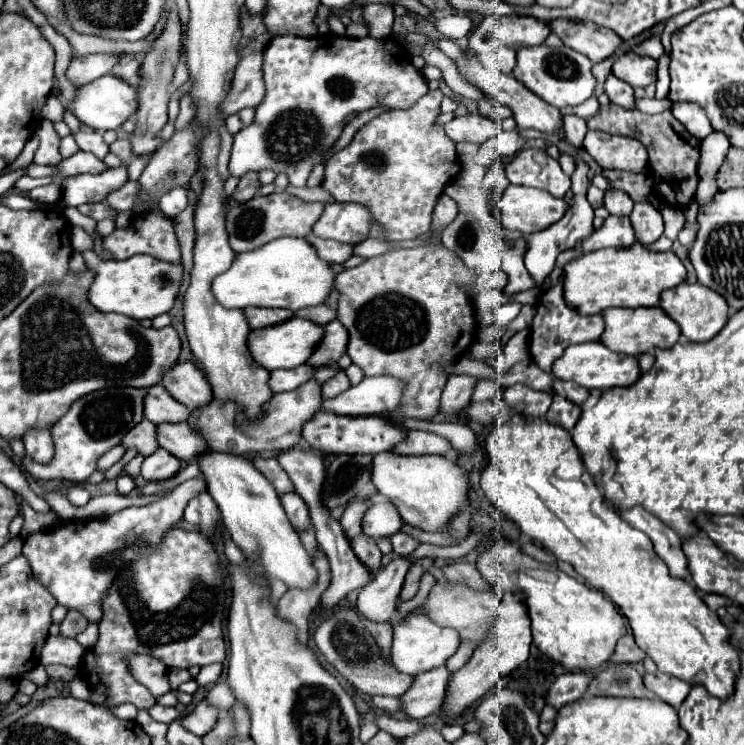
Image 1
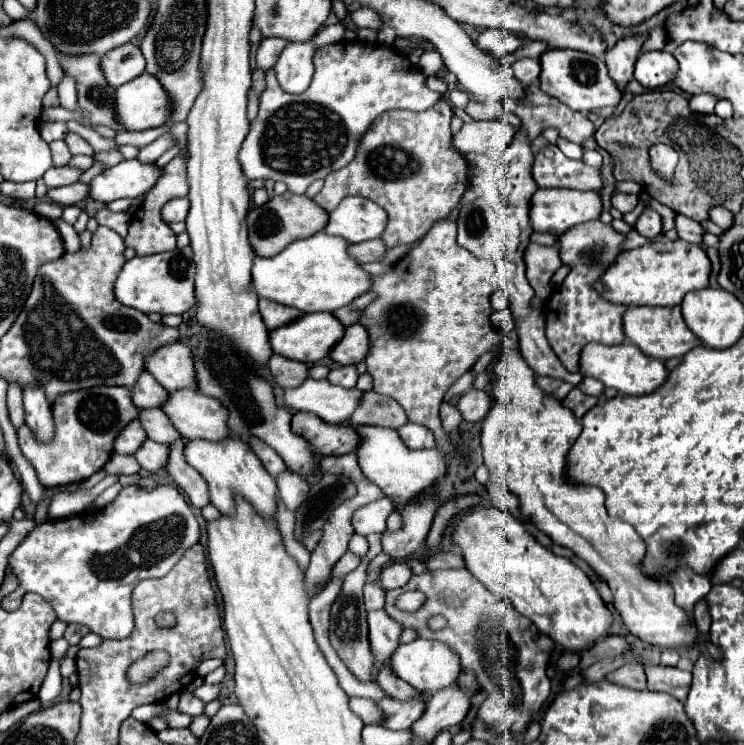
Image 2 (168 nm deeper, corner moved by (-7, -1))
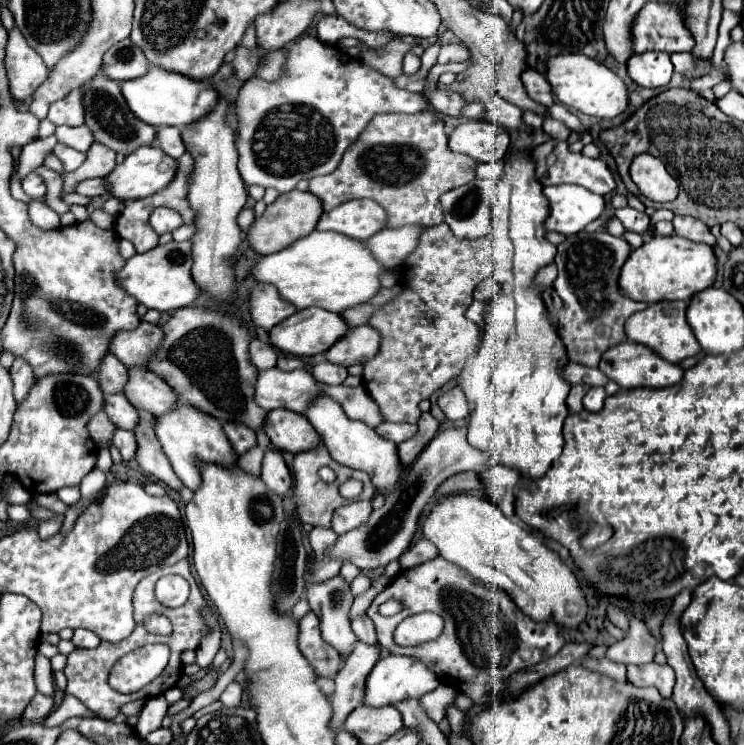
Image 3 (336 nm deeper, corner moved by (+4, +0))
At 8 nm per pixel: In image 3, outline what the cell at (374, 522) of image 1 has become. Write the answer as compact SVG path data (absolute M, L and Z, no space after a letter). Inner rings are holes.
M358 500L352 504L340 506L340 508L336 508L336 514L332 516L332 530L336 534L344 534L348 530L354 530L368 520L370 512L372 512L370 500Z

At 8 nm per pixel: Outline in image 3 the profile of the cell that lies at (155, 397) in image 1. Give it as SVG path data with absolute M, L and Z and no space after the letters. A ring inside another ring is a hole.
M108 352L100 362L100 372L96 374L96 380L100 382L104 394L118 394L128 380L128 370L112 352Z

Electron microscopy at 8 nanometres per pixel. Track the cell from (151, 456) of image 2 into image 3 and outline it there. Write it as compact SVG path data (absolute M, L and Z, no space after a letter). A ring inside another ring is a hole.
M118 428L114 438L112 438L112 444L120 450L124 460L132 460L134 458L134 454L136 454L136 438L134 438L134 434L130 430L120 430Z

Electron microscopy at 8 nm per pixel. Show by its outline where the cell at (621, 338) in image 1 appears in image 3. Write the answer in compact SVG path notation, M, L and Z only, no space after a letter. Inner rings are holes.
M658 302L658 304L650 304L646 310L636 312L628 318L626 322L626 336L634 342L646 344L652 350L656 350L662 358L666 358L668 362L682 362L688 356L696 356L702 348L690 328L690 324L686 322L686 302Z

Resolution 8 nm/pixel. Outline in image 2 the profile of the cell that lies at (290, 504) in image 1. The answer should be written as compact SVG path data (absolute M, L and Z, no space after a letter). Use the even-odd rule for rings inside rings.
M285 471L277 477L277 487L279 487L279 499L285 503L289 511L297 511L303 499L307 499L309 495L307 481L291 471Z

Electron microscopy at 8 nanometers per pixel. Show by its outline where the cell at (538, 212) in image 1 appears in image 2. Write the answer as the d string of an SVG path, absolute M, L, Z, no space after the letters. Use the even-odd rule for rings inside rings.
M537 189L531 197L529 225L533 231L545 231L551 235L561 235L573 225L597 219L601 213L601 197L595 191L575 191L575 189Z

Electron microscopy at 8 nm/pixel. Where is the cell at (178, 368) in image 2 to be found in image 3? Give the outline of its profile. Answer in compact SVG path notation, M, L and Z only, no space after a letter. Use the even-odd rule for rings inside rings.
M140 322L136 330L116 332L110 340L110 352L126 366L146 366L152 350L160 346L164 338L158 324Z

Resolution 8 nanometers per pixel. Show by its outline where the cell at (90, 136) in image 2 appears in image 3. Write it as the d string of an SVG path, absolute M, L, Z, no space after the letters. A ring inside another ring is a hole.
M82 88L72 90L66 98L54 102L48 112L48 120L56 126L82 126L84 124L84 106L82 106Z

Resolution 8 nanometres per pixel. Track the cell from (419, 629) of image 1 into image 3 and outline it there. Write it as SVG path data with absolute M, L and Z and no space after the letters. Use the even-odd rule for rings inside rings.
M386 656L378 660L378 664L372 668L372 672L366 678L364 684L364 706L372 708L384 708L384 706L394 706L396 702L408 700L408 698L420 698L426 692L432 692L438 686L436 674L432 674L422 662L408 658L408 656Z

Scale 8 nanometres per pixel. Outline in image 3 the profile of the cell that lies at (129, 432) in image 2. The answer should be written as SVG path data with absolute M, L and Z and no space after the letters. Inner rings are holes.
M104 412L96 414L96 418L92 418L92 422L88 422L88 432L94 442L100 442L100 440L110 442L114 430L116 430L116 426L108 420L108 416Z

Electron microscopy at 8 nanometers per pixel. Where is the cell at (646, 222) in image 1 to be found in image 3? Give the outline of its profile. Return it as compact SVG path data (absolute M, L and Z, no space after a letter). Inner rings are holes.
M626 206L626 208L620 208L620 210L616 210L616 214L614 214L620 222L622 222L622 226L626 228L626 230L630 230L630 232L646 232L648 228L650 228L650 218L648 218L648 214L646 212L638 212L638 210L634 210L634 208L630 208L630 206Z

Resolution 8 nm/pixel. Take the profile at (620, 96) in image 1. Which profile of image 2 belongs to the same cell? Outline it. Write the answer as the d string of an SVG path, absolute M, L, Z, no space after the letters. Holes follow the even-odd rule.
M635 35L631 39L619 41L613 49L605 53L605 63L609 69L611 79L615 79L615 85L623 91L627 91L627 85L633 81L633 65L637 57L641 55L645 35Z

